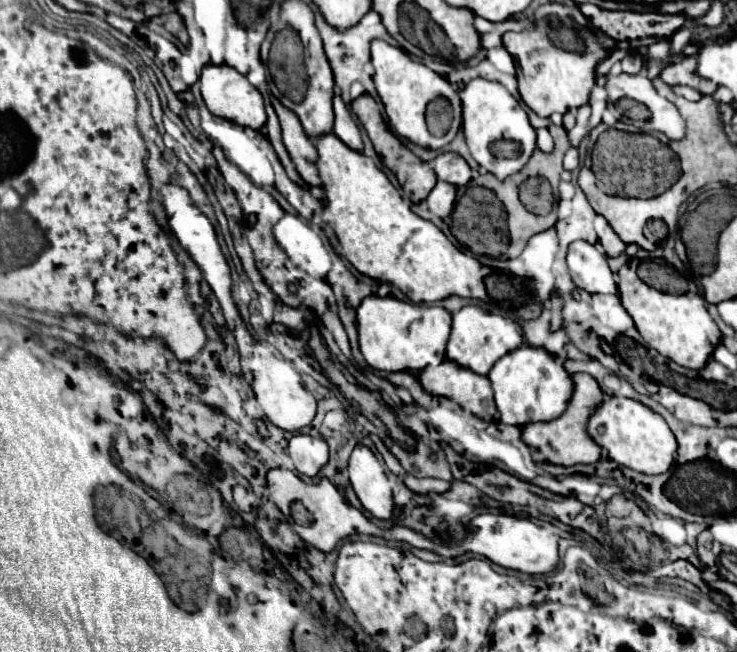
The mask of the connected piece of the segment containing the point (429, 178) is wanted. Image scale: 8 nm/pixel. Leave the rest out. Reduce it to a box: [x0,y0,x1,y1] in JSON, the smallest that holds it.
[351,93,437,203]

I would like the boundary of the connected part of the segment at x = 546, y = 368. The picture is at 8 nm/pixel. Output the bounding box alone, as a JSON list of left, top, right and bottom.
[489,345,573,427]

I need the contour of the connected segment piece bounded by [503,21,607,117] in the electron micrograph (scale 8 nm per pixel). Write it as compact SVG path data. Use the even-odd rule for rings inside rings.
M541 21L535 23L531 31L505 33L503 47L515 59L519 95L523 103L533 109L539 117L549 117L551 113L565 113L571 107L581 107L595 85L595 67L607 57L607 51L589 35L589 43L583 51L565 51L555 47L549 37L549 27L543 29Z

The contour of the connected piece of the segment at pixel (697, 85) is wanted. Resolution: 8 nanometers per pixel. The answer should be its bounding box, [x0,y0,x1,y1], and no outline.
[660,57,717,95]

